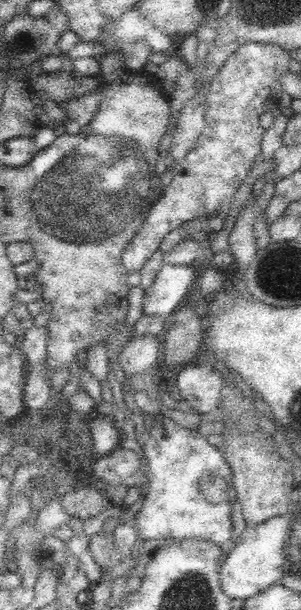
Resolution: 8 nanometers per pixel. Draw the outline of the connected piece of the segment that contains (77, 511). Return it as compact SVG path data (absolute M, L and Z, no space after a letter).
M93 486L81 487L79 490L72 488L70 492L62 495L62 506L71 517L82 522L99 515L106 509L111 510L111 503L103 496L101 490Z

